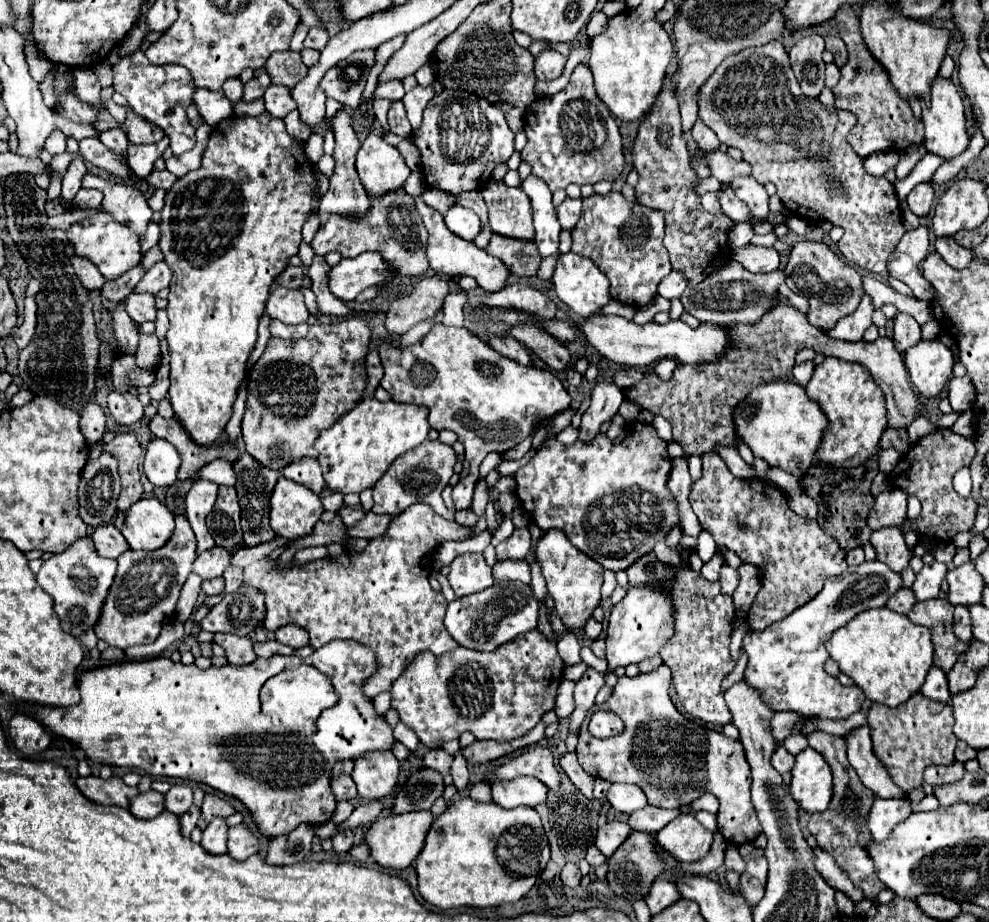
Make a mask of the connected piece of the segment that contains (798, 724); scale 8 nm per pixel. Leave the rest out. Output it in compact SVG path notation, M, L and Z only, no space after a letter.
M777 712L775 718L771 718L772 734L781 742L791 734L801 732L803 728L803 716L795 716L795 712Z

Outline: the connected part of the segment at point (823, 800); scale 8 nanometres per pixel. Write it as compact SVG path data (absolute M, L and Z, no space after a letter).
M805 748L797 754L793 768L791 794L799 808L805 812L823 812L829 806L833 792L833 772L827 760L813 748Z

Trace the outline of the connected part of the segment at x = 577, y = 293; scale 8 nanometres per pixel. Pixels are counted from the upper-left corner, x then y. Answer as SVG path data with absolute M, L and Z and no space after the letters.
M567 252L567 254L561 254L559 260L557 260L557 266L555 266L555 274L553 274L553 288L555 288L555 294L579 316L587 318L591 314L597 314L601 312L601 308L611 300L609 296L609 280L605 276L605 272L599 270L599 266L593 262L593 260L587 260L587 258L581 258L573 252Z

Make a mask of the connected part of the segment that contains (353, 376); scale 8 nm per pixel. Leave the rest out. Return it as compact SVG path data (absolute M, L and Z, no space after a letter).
M345 318L337 324L313 324L309 334L299 340L269 338L263 356L255 362L255 368L249 372L247 384L247 406L243 416L243 442L245 450L259 460L259 464L283 470L287 464L301 458L317 458L313 448L319 432L333 426L341 412L349 412L365 398L367 372L365 372L365 354L369 346L371 330L361 318Z

